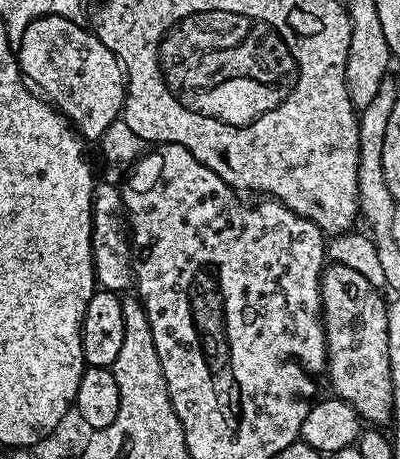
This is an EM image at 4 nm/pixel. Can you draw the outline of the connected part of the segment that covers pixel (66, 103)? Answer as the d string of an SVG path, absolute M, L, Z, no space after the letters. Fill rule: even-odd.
M63 16L36 18L24 30L16 45L16 55L23 77L55 108L64 110L79 137L86 142L98 142L108 126L123 115L126 73L121 60L104 46L102 39L82 26Z

